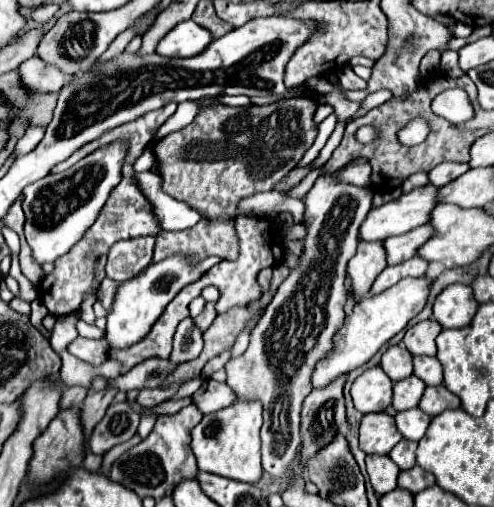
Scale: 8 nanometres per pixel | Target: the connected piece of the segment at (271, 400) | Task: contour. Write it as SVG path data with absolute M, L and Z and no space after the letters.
M338 172L322 174L314 182L312 190L308 192L304 204L304 224L308 226L308 234L304 238L306 250L302 254L302 264L292 270L292 274L280 284L274 300L268 304L266 312L258 320L256 328L250 334L250 344L246 352L226 364L228 386L236 392L238 398L244 400L258 400L264 408L264 424L262 424L262 468L280 478L284 484L290 480L290 462L296 456L296 448L300 446L300 410L304 398L312 390L312 372L314 366L332 352L332 336L344 324L344 302L346 302L346 264L356 254L358 244L358 228L364 222L370 210L370 190L346 184L338 180Z

